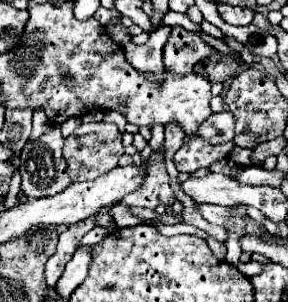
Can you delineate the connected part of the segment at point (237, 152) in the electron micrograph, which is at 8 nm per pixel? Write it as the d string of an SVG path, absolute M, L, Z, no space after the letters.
M235 146L233 152L231 152L231 160L233 160L235 164L249 164L253 152L255 152L253 148L249 150L249 148L239 148L239 146Z

